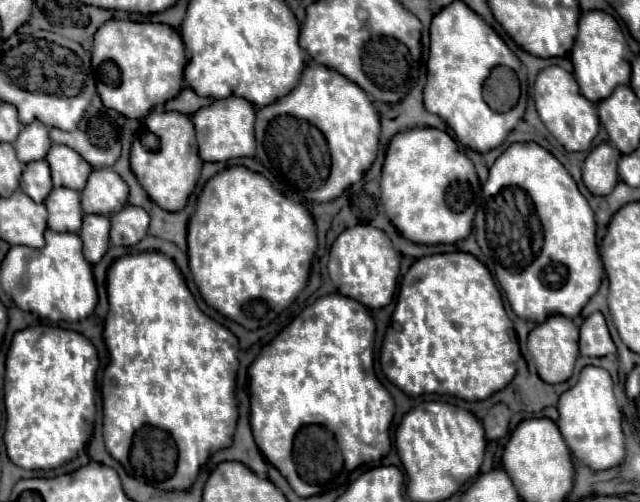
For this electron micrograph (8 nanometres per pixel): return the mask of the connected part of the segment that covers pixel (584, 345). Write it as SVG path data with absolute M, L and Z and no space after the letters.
M592 313L580 325L580 353L590 357L602 357L616 353L616 345L612 343L606 319L602 313Z

